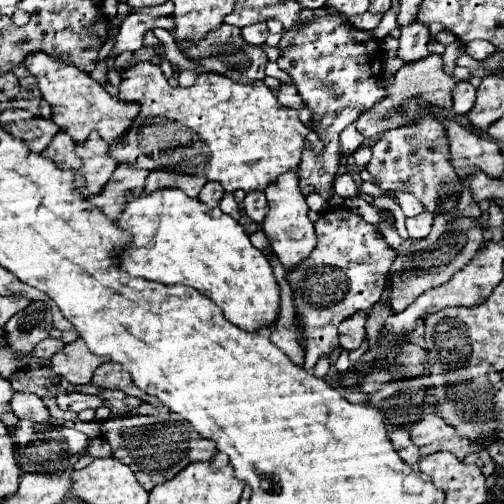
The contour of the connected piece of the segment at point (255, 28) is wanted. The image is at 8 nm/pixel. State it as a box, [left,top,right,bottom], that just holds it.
[242,22,268,44]

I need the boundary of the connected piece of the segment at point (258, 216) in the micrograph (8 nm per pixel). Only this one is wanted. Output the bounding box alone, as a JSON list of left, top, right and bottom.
[244,192,268,222]

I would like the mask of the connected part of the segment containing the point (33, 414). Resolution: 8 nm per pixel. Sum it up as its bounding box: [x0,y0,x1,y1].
[12,394,50,424]

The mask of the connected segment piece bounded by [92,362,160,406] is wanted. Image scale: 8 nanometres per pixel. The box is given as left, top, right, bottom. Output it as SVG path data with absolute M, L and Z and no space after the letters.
M116 362L100 364L100 366L96 368L94 376L92 376L92 384L94 384L94 386L100 386L100 388L110 388L110 390L118 388L118 390L122 390L122 392L126 392L126 394L130 394L130 396L138 396L140 400L150 402L150 404L154 404L154 406L160 404L158 398L154 398L154 396L142 392L140 388L136 388L134 382L130 380L128 372L122 368L122 364L116 364Z

